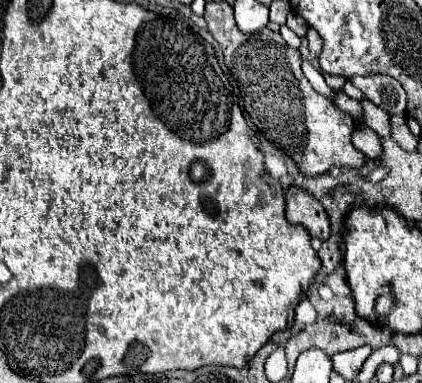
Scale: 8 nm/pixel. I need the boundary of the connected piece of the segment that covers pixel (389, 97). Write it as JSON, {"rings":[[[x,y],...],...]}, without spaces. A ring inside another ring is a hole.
{"rings":[[[366,75],[352,77],[352,85],[358,87],[366,99],[370,99],[386,113],[406,113],[406,93],[396,79],[388,75]]]}

